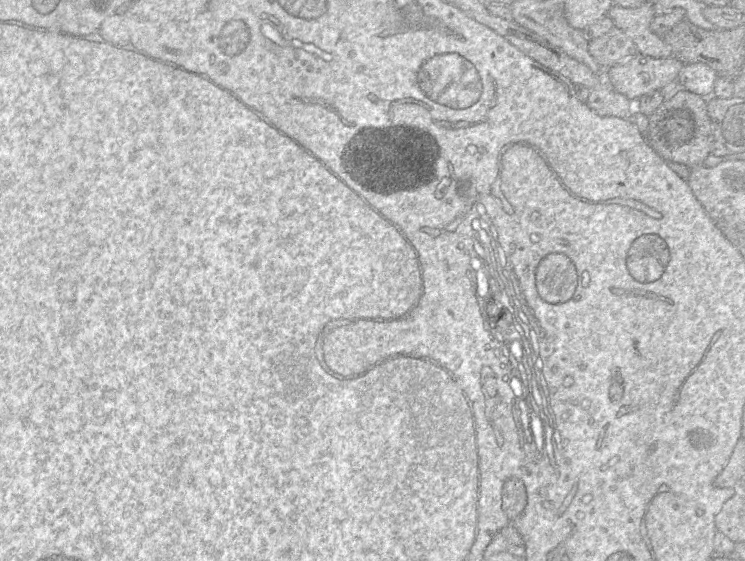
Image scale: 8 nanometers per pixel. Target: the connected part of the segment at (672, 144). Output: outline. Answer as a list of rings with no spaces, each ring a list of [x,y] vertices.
[[[681,89],[648,117],[647,141],[665,161],[683,164],[689,168],[703,166],[715,141],[707,112],[707,98]]]

